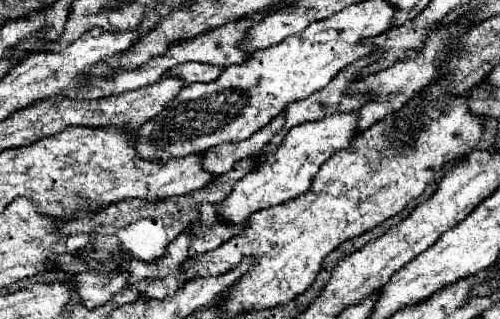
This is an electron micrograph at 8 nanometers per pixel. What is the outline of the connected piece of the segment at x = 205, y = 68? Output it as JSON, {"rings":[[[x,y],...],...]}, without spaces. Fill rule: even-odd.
{"rings":[[[183,64],[177,68],[171,68],[165,76],[175,76],[179,80],[185,80],[185,84],[193,82],[213,82],[219,78],[223,68],[213,68],[211,64]]]}

